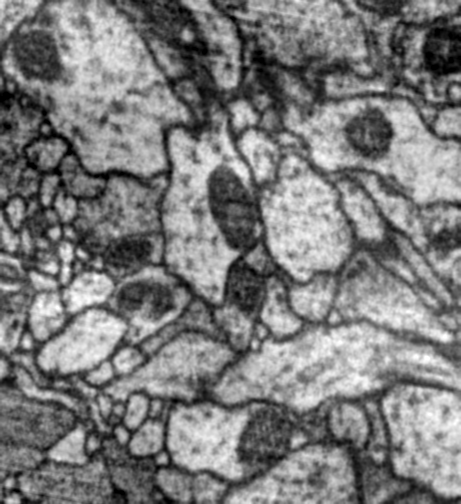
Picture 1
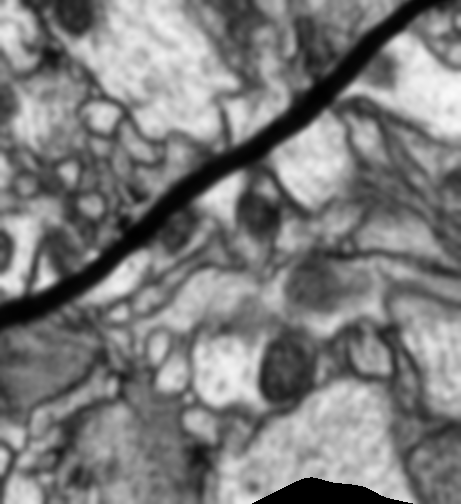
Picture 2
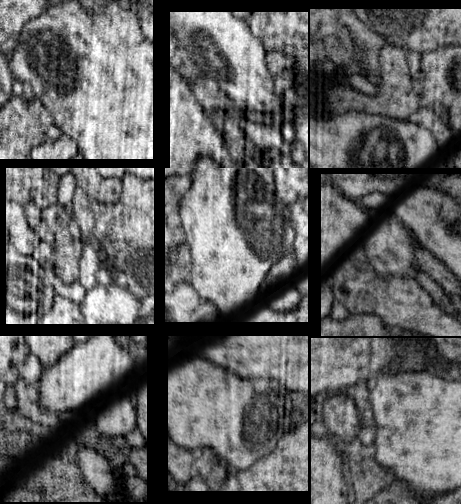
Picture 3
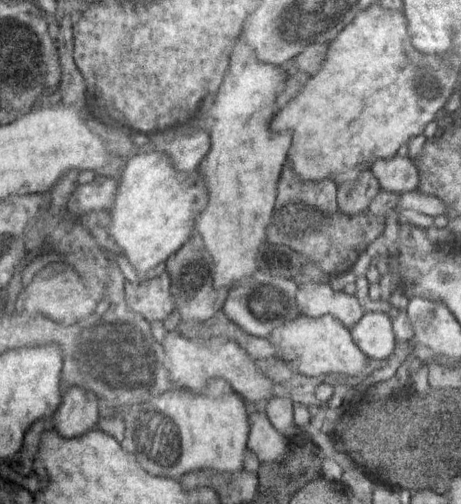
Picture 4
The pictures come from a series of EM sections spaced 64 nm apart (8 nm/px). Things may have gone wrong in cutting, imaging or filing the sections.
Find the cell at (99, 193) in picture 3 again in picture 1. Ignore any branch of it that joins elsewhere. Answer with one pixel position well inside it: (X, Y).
(76, 182)

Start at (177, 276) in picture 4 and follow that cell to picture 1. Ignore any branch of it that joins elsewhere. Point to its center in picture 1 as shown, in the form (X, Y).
(244, 297)

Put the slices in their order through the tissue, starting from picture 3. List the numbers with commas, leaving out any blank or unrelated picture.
3, 1, 2, 4

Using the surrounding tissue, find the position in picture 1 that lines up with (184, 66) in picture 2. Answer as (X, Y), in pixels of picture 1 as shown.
(128, 97)

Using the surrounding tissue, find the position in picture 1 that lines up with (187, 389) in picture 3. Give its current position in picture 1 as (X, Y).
(193, 428)

